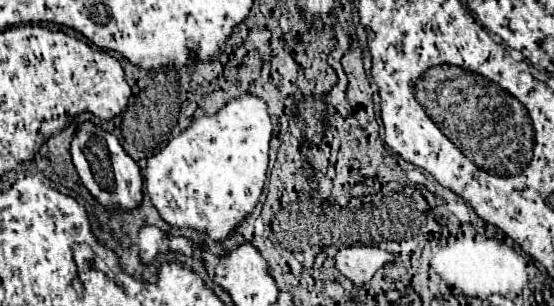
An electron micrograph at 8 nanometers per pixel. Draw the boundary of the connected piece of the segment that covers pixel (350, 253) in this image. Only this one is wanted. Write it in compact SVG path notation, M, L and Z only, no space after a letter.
M343 247L335 257L337 269L355 285L364 285L379 267L393 261L393 255L377 247Z

